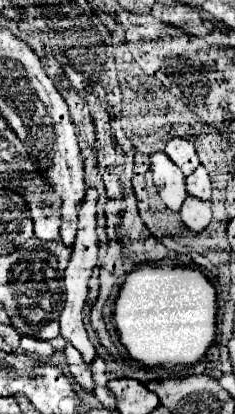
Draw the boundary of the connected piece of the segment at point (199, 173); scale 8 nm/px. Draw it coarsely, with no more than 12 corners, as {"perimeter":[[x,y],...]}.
{"perimeter":[[203,164],[187,176],[187,190],[211,198],[211,182]]}

